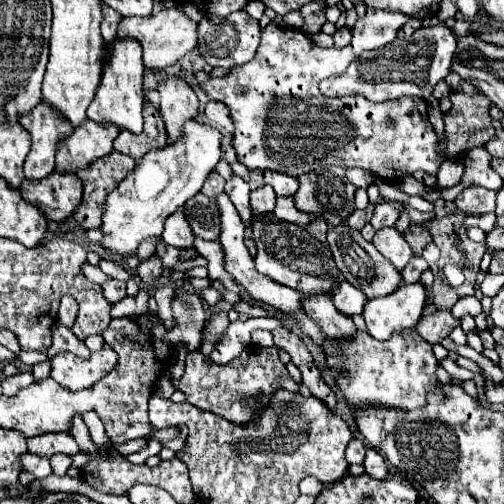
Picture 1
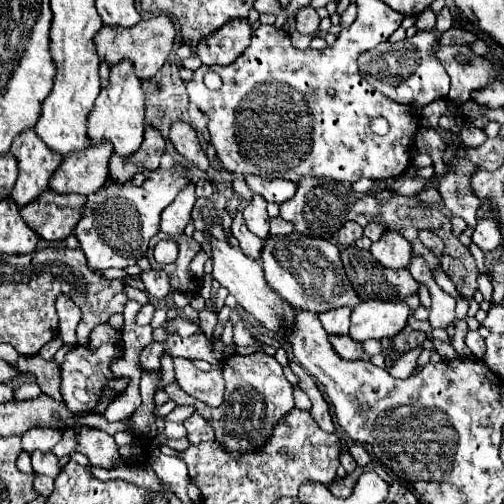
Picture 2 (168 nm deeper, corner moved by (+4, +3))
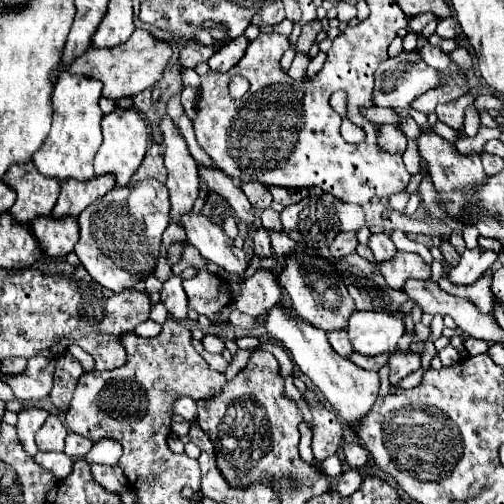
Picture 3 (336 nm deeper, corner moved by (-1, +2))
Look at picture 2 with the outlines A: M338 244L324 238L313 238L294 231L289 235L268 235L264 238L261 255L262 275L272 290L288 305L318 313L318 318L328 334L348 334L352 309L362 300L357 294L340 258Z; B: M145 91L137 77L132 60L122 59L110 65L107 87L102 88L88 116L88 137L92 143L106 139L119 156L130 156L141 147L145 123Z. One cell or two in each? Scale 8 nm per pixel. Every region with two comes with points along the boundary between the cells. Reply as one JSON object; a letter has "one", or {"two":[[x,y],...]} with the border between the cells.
{"A":{"two":[[352,308],[343,305],[322,310],[318,313]]},"B":"one"}

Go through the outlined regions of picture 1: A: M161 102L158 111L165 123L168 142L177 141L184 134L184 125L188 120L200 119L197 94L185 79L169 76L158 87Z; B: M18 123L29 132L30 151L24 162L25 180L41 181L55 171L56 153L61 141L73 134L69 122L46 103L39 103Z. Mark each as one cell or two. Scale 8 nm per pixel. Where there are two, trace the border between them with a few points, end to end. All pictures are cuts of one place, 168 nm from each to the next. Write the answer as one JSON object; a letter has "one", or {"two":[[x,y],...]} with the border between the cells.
{"A":"one","B":"one"}

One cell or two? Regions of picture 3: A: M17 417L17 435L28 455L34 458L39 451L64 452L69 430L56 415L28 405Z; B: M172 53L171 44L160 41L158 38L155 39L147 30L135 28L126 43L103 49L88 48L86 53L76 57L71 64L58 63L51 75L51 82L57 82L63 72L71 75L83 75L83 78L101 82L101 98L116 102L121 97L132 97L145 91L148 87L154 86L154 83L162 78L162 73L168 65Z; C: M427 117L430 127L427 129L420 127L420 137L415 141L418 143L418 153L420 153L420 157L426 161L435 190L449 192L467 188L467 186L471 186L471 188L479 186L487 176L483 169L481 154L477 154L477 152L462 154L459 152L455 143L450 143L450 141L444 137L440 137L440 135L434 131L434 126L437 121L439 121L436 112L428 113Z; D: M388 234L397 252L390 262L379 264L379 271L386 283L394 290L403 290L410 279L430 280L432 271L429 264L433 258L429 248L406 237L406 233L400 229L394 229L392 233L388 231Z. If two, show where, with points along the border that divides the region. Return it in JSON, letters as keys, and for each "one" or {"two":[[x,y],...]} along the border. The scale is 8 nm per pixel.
{"A":{"two":[[49,415],[34,435],[34,440],[39,450]]},"B":"one","C":"one","D":{"two":[[397,252],[405,250],[415,252],[424,261],[429,263]]}}

